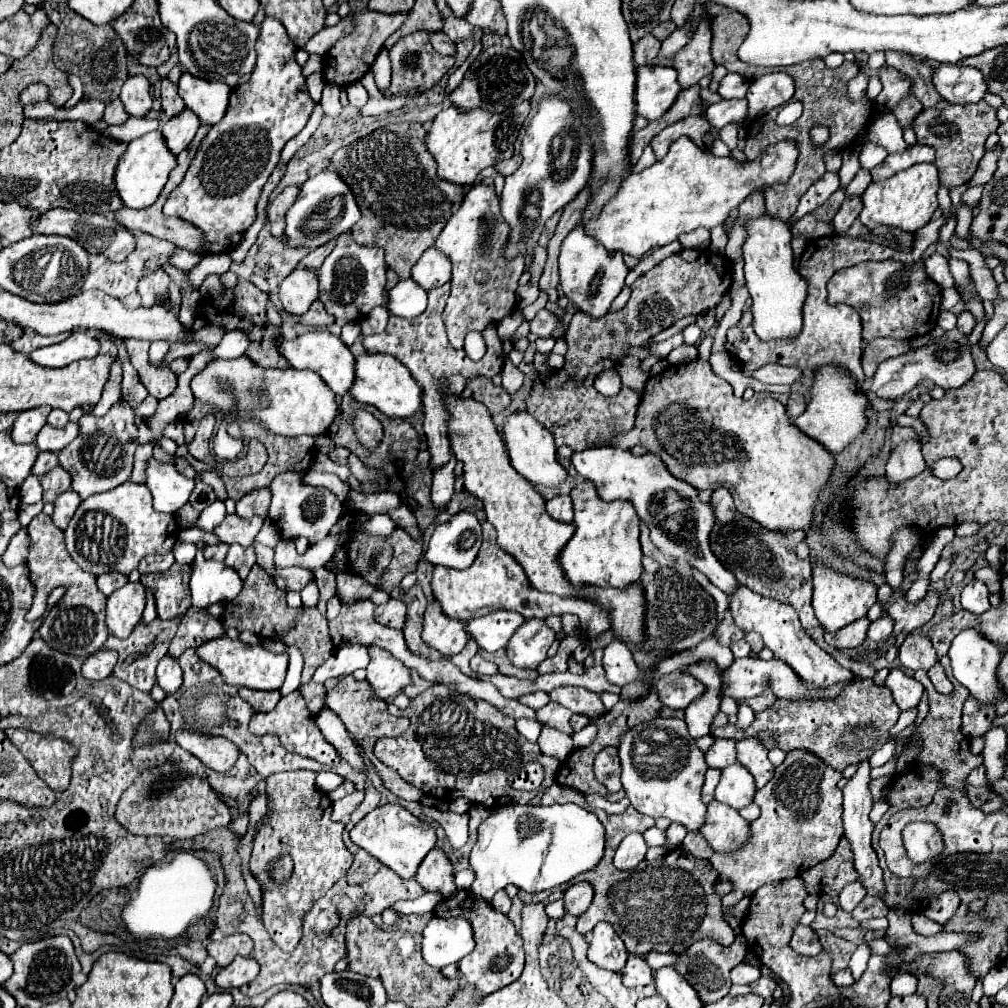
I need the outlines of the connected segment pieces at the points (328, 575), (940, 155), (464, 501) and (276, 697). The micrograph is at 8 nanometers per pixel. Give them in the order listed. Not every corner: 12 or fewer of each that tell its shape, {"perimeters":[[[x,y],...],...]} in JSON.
{"perimeters":[[[324,567],[312,570],[319,589],[318,610],[336,595],[336,576]],[[939,102],[913,120],[939,182],[971,180],[999,126],[985,102]],[[461,490],[449,502],[447,514],[471,510],[481,512],[483,504]],[[239,688],[239,696],[255,712],[271,712],[281,700],[279,692],[253,692]]]}

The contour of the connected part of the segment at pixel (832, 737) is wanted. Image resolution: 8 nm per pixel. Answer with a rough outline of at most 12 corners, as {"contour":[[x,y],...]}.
{"contour":[[853,680],[835,700],[781,700],[749,728],[807,750],[835,770],[859,764],[887,738],[899,708],[887,688]]}

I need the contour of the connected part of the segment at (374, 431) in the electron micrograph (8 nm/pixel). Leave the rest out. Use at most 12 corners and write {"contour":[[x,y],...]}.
{"contour":[[365,410],[353,418],[365,448],[381,442],[381,424]]}

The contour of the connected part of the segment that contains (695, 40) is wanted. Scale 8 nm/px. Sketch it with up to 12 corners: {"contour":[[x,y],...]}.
{"contour":[[703,18],[689,44],[673,60],[655,62],[679,72],[691,88],[715,68],[711,22]]}

